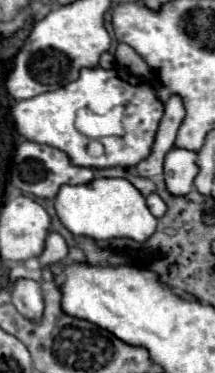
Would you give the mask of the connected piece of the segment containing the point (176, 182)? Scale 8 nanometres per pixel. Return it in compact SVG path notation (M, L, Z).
M172 149L164 161L164 181L172 197L184 197L194 189L194 177L198 175L198 155L186 149Z

